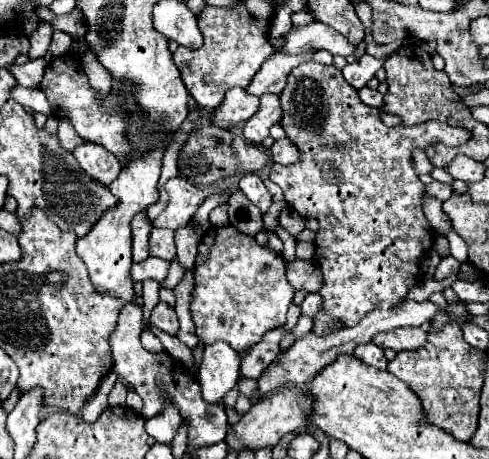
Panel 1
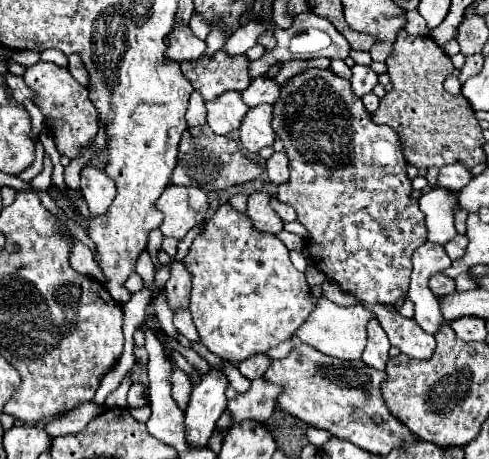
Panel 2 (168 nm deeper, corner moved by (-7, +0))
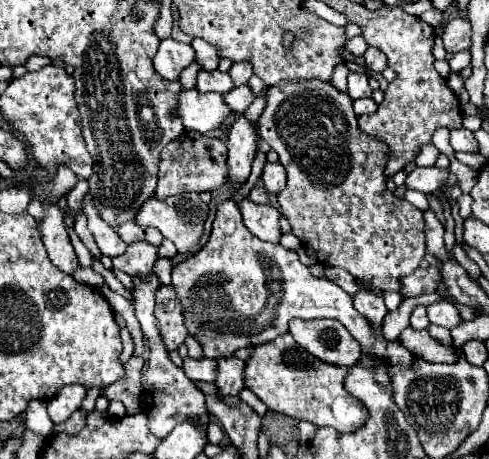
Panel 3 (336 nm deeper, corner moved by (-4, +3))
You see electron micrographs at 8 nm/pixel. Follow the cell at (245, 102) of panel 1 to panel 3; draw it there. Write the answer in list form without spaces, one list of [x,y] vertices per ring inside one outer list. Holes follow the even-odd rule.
[[[194,88],[194,90],[180,92],[178,114],[186,130],[196,130],[206,134],[212,130],[220,130],[226,118],[232,114],[232,110],[224,102],[224,94],[220,92],[202,94]]]

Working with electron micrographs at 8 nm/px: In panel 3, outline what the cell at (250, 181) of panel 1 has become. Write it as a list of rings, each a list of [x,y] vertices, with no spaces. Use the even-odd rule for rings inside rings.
[[[250,198],[240,202],[240,212],[246,228],[266,242],[278,242],[280,230],[280,212],[268,204],[256,204]]]

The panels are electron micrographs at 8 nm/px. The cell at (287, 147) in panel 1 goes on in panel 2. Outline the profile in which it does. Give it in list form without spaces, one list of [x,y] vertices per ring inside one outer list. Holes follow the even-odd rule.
[[[273,153],[271,159],[265,161],[265,171],[275,185],[283,185],[289,179],[289,159],[285,153]]]

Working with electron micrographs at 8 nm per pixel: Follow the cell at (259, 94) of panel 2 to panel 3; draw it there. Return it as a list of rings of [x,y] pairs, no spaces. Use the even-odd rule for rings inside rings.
[[[242,84],[242,86],[238,86],[238,88],[234,88],[234,90],[230,90],[228,94],[226,94],[226,104],[232,108],[232,112],[244,112],[252,102],[254,102],[254,92],[250,90],[250,86],[248,84]]]

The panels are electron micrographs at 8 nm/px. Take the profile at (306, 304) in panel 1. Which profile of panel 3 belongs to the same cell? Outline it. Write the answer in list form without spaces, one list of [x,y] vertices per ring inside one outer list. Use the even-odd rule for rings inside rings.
[[[292,320],[290,334],[302,348],[324,362],[354,366],[362,356],[360,342],[336,320]]]

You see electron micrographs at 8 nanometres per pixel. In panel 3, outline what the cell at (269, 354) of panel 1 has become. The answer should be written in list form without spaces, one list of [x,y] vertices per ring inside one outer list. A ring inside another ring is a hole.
[[[232,356],[218,360],[220,374],[216,378],[216,386],[220,388],[220,394],[238,394],[244,388],[244,368],[246,362]]]

